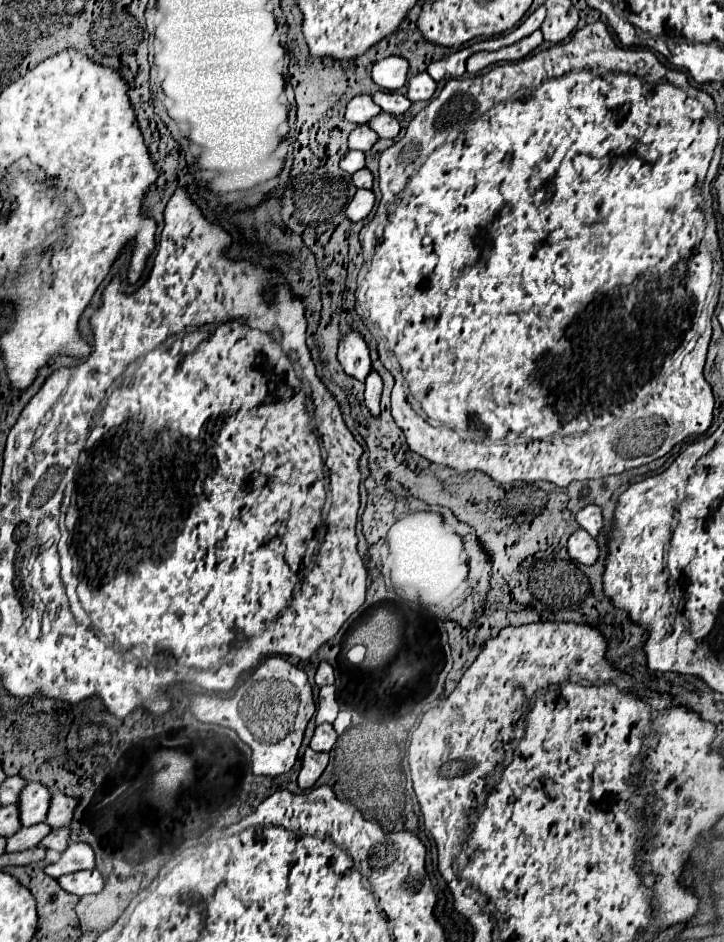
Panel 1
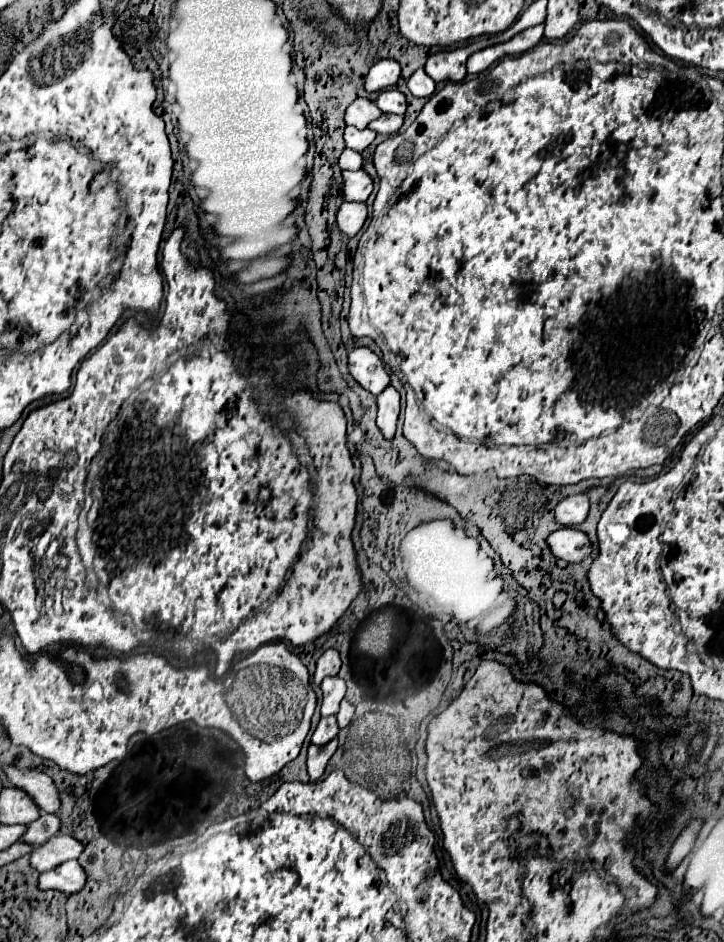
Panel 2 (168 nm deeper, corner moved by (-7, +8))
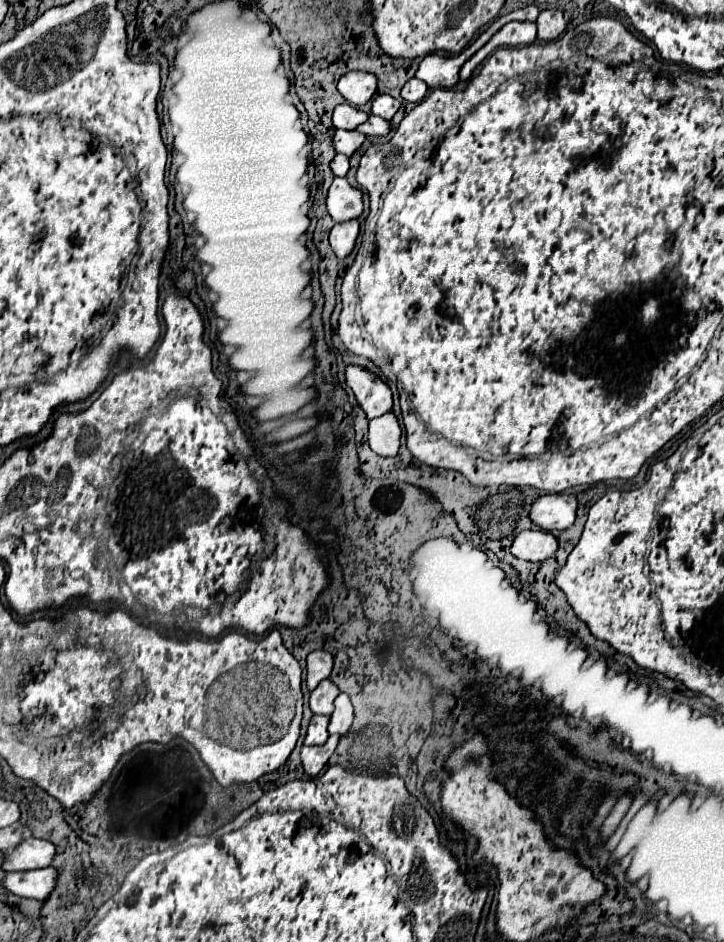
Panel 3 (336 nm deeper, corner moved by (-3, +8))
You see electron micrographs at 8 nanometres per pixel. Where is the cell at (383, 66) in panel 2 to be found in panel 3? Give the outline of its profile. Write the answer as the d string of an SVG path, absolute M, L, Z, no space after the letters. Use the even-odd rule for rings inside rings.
M349 72L339 80L337 90L345 96L349 104L363 106L377 92L377 76L369 72Z

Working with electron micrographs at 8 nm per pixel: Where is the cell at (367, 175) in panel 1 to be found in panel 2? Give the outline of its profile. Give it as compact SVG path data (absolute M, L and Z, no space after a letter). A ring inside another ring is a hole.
M363 170L343 172L343 200L345 202L365 202L373 192L373 180Z

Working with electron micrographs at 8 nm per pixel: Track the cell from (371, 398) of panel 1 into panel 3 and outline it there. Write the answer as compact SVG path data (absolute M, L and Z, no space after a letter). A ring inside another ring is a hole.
M393 410L369 422L369 446L381 456L395 456L399 450L401 428Z

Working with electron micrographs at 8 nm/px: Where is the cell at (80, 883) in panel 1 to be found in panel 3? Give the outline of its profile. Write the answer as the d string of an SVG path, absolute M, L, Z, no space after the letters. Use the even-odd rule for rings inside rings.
M47 866L29 872L9 872L3 880L5 888L17 896L47 900L57 886L57 868Z

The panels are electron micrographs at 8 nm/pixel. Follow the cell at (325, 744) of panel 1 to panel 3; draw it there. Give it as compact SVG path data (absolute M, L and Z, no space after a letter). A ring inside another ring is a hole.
M313 716L307 736L305 736L305 744L307 746L323 746L329 738L327 724L329 724L329 716Z

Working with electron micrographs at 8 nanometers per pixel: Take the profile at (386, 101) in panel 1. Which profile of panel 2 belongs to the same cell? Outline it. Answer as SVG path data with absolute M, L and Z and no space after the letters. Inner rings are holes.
M383 90L377 98L377 106L385 114L399 114L403 116L407 110L407 100L399 90Z

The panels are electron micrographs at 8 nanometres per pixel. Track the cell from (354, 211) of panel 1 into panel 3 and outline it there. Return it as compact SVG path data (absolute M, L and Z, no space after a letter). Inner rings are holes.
M357 218L347 220L347 222L339 222L331 228L329 242L331 242L331 248L337 254L337 258L343 260L353 250L357 234L359 234L359 220Z

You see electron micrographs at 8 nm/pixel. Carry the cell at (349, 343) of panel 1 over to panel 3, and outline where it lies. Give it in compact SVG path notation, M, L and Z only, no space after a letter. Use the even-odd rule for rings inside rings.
M347 366L345 368L345 380L347 386L353 390L357 402L367 412L367 418L377 418L385 414L385 410L391 410L391 388L373 372L369 372L363 366Z

